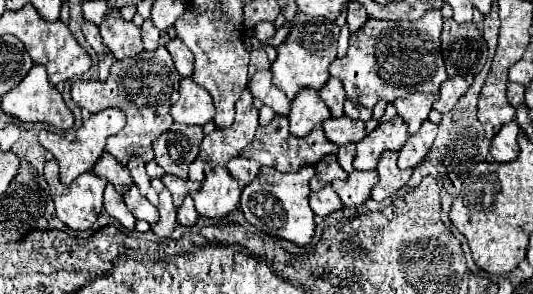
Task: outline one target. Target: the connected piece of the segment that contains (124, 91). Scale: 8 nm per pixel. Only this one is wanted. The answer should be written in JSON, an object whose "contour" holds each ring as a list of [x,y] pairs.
{"contour":[[[160,46],[152,52],[144,50],[136,58],[116,60],[106,82],[76,80],[72,84],[70,94],[72,100],[80,108],[86,108],[88,112],[100,112],[104,108],[120,108],[126,114],[126,126],[118,134],[114,134],[106,144],[108,154],[112,154],[118,162],[126,164],[132,154],[142,156],[144,162],[150,162],[154,158],[152,142],[160,134],[168,132],[172,126],[170,106],[178,100],[178,86],[180,86],[180,74],[174,68],[174,62],[166,46]]]}

